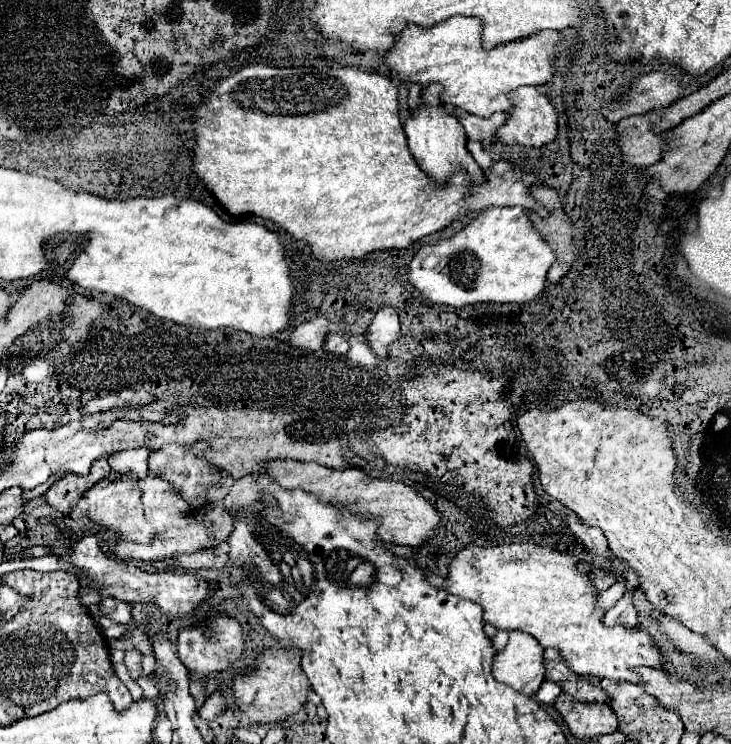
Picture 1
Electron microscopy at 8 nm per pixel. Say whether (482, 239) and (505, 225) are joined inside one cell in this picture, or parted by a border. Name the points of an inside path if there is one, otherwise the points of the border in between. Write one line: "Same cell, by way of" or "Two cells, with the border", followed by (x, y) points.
Same cell, by way of (492, 226)

